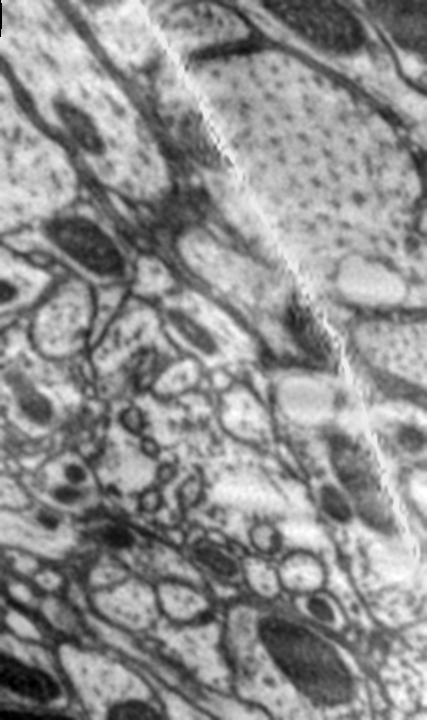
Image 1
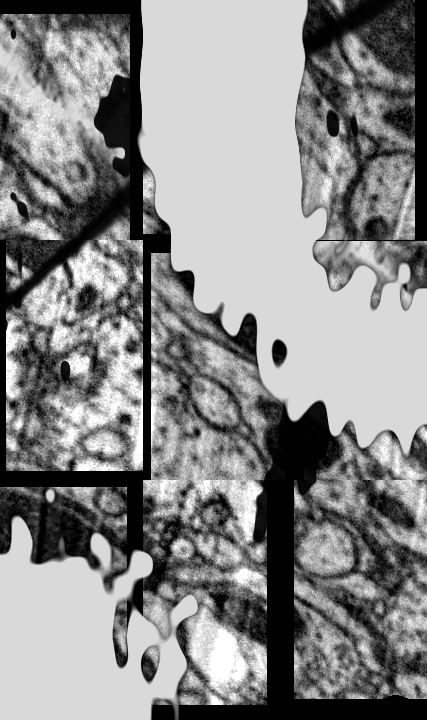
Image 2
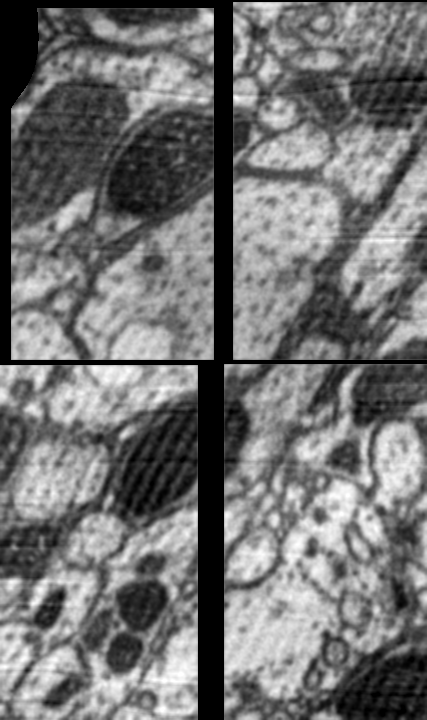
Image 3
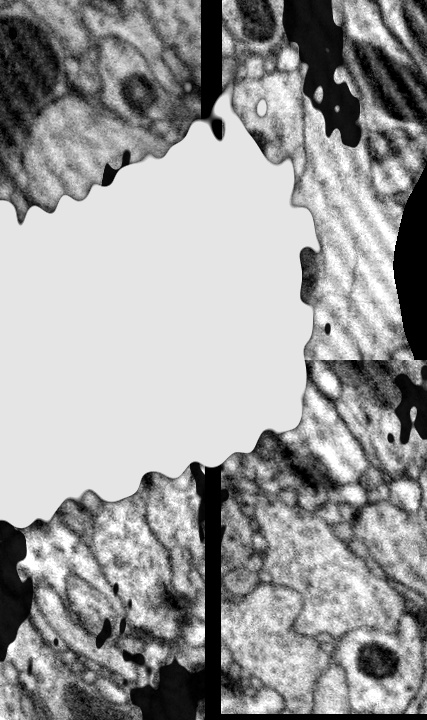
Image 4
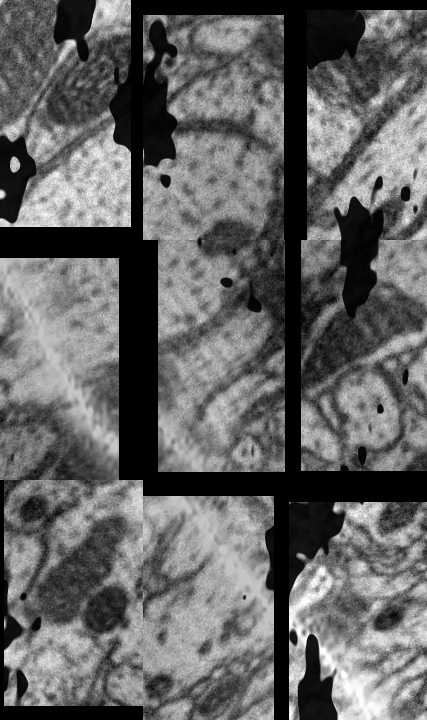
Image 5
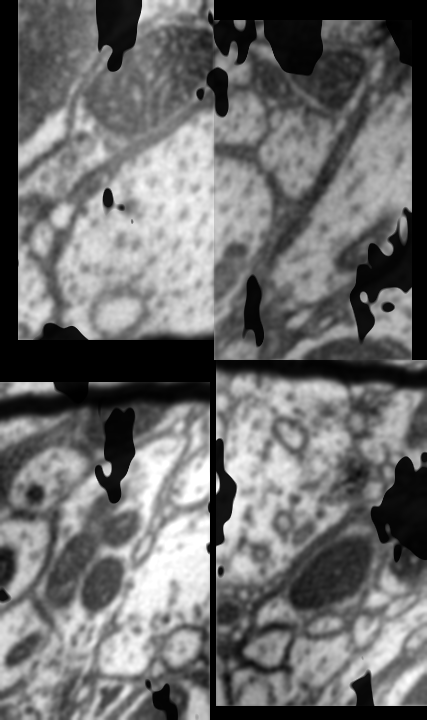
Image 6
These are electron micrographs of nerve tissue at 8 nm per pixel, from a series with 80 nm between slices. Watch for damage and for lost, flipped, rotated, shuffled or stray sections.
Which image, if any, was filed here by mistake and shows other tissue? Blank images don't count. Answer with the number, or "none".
4

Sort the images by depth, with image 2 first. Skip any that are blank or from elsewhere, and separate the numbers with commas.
2, 3, 6, 5, 1

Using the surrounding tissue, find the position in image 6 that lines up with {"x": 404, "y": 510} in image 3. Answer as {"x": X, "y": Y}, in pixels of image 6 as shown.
{"x": 377, "y": 389}

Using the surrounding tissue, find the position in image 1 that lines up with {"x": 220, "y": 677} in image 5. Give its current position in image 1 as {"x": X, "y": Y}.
{"x": 208, "y": 541}

